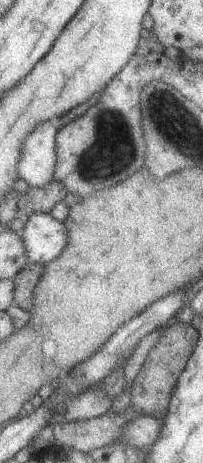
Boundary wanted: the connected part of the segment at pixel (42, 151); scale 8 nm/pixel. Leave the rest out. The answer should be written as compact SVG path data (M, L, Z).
M49 121L26 139L20 170L21 178L31 186L43 188L57 179L60 132L57 123Z

